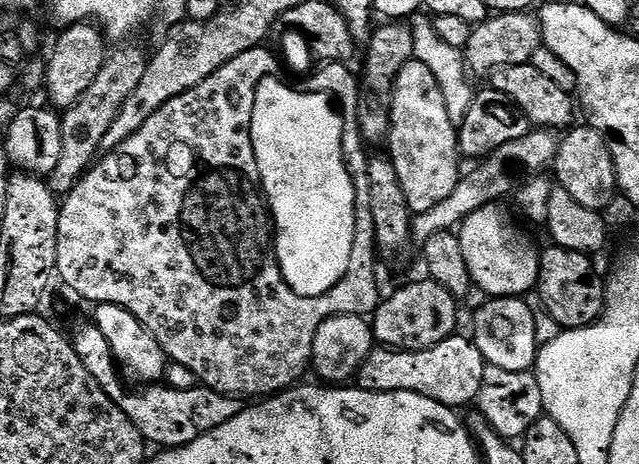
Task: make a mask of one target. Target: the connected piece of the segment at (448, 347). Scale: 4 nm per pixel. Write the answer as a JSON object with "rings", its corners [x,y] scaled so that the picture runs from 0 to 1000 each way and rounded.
{"rings":[[[706,722],[698,735],[659,756],[621,756],[612,748],[590,746],[563,789],[563,841],[598,847],[640,843],[709,881],[721,881],[731,869],[743,871],[754,838],[761,780],[748,744],[737,728],[725,731],[723,722]]]}

